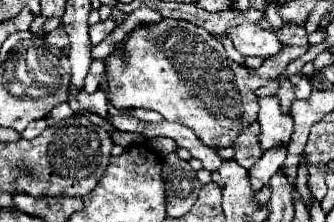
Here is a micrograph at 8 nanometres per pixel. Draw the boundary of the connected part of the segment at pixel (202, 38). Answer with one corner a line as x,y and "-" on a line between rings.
163,18
159,24
141,26
129,34
129,40
125,42
125,56
121,56
115,48
115,52
107,58
107,78
109,78
109,94
111,102
117,108
129,110
129,108
145,108
159,112
169,122
179,122
191,128
197,138
209,146
209,148
227,148
237,142
237,136
251,126
257,120
259,104
255,98
255,90
269,82
273,76
281,74
281,66
287,68
289,62
295,58
301,58
309,52
307,46
283,46
273,58
267,58
259,70
251,70
245,66
235,64
227,58
225,48
201,26
191,24
187,20
167,20

